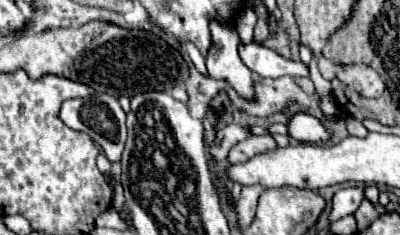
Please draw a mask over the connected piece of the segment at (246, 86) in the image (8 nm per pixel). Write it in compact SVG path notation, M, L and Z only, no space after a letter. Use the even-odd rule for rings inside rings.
M211 23L213 49L207 55L207 69L213 79L227 81L239 97L255 99L255 79L253 73L239 59L239 37L233 25Z

